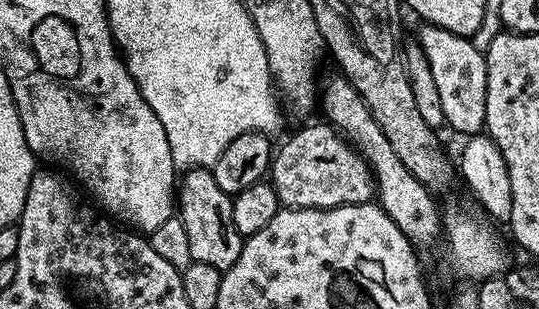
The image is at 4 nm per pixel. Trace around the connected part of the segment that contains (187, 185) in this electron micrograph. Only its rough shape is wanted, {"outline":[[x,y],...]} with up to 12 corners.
{"outline":[[209,168],[185,170],[176,209],[192,261],[226,270],[243,237]]}

